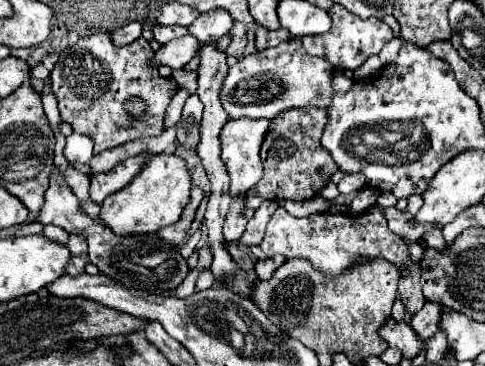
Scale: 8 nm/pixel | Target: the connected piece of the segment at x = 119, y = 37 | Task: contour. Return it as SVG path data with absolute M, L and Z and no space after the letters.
M133 21L133 23L125 25L125 27L115 29L115 31L111 33L111 39L113 39L113 43L115 43L117 47L129 45L129 43L133 43L135 39L141 37L141 31L143 31L143 25L141 25L139 21Z

